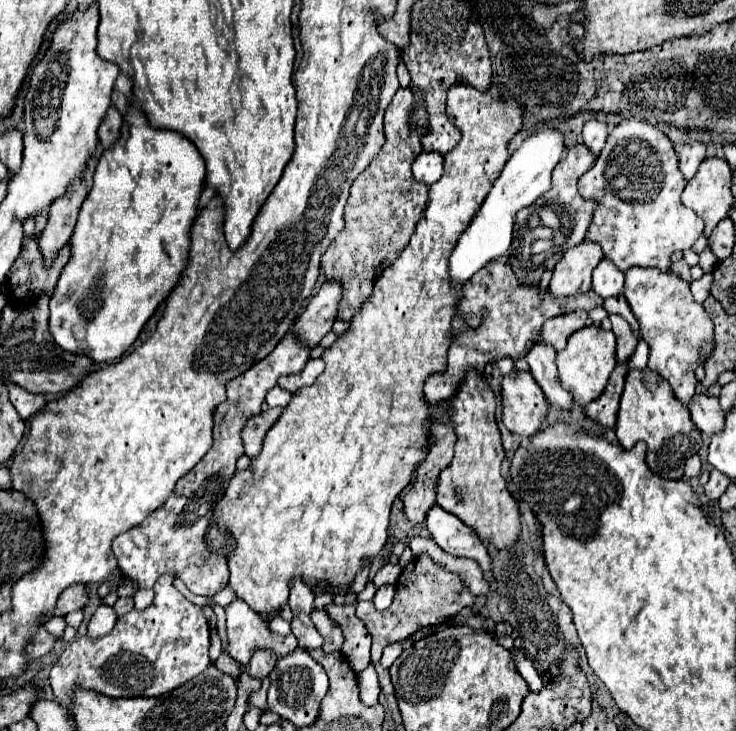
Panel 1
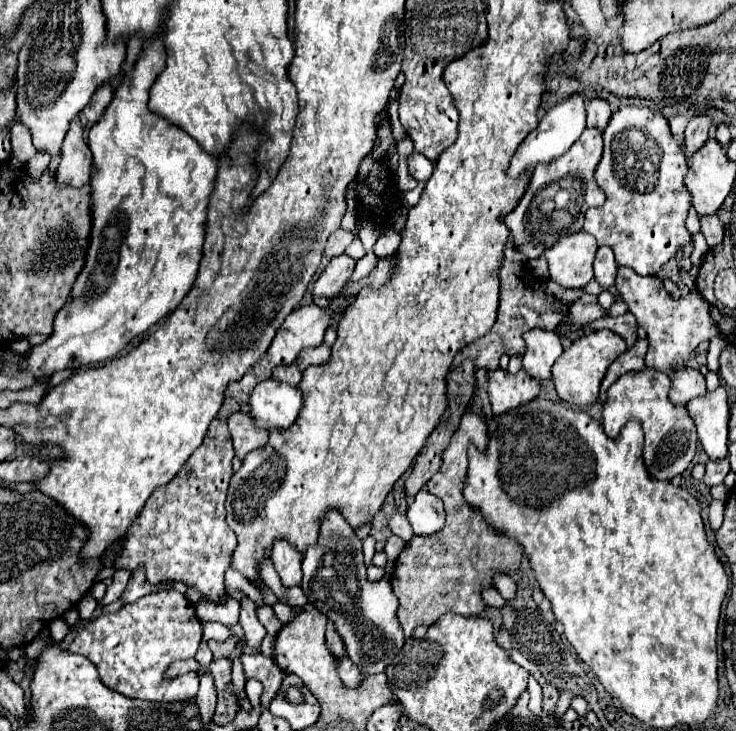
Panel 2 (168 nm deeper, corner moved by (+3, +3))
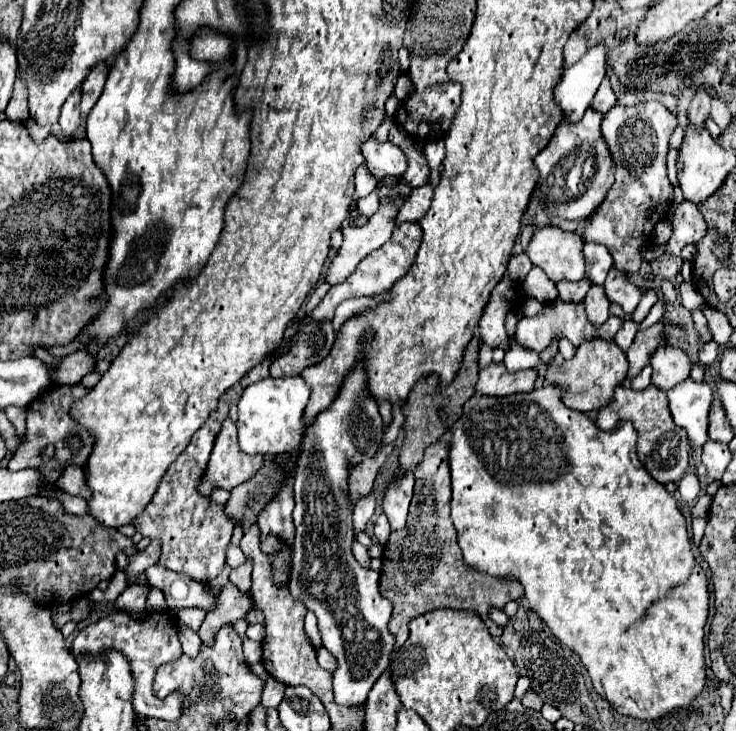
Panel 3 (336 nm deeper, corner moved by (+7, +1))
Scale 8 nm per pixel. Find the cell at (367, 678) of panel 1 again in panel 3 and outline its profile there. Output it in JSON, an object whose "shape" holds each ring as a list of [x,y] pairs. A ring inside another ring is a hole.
{"shape":[[[323,647],[317,651],[317,661],[319,661],[319,665],[321,665],[323,669],[327,669],[329,673],[335,673],[335,669],[337,669],[337,659],[335,659],[333,655],[329,655]]]}

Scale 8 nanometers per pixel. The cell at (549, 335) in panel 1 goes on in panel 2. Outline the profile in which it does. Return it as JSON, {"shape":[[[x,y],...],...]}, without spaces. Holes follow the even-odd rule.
{"shape":[[[581,295],[581,299],[577,299],[577,303],[573,303],[573,307],[569,307],[569,313],[571,313],[575,327],[591,323],[601,317],[607,317],[607,311],[599,305],[595,295]]]}

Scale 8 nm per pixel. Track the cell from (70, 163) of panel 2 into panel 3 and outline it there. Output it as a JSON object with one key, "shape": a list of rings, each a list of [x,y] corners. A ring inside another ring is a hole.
{"shape":[[[73,93],[73,97],[69,97],[69,101],[65,101],[63,109],[61,109],[61,119],[59,119],[59,129],[61,129],[61,137],[65,141],[73,141],[75,133],[81,125],[81,115],[79,115],[79,99],[81,93]]]}

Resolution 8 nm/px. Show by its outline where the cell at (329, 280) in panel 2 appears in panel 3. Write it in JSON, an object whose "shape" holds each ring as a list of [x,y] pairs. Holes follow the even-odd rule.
{"shape":[[[397,185],[395,189],[379,189],[379,187],[377,187],[375,191],[377,191],[379,197],[381,197],[379,209],[369,217],[369,223],[365,223],[365,225],[361,225],[361,227],[343,227],[343,237],[345,237],[345,239],[343,239],[343,245],[341,245],[337,257],[331,261],[331,265],[329,265],[329,269],[327,269],[325,283],[329,283],[329,285],[343,283],[343,281],[357,269],[357,265],[361,263],[361,259],[363,259],[365,255],[369,255],[371,251],[379,249],[379,247],[391,237],[393,227],[395,227],[395,217],[397,217],[397,209],[393,207],[391,199],[393,199],[397,193],[403,193],[403,195],[407,197],[409,191],[411,191],[411,187],[409,187],[409,185]]]}

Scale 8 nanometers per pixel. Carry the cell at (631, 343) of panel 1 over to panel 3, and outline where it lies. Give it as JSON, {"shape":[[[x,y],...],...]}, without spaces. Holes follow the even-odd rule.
{"shape":[[[627,319],[627,321],[623,323],[623,327],[617,331],[617,335],[615,335],[613,341],[615,341],[623,351],[627,351],[627,349],[631,347],[631,343],[633,343],[635,333],[637,333],[637,323],[631,321],[631,319]]]}

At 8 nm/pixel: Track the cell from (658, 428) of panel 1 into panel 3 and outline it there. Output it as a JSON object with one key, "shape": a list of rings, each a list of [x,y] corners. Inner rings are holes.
{"shape":[[[619,385],[615,389],[613,401],[599,409],[597,427],[603,431],[611,431],[621,419],[629,419],[633,423],[633,427],[637,429],[637,435],[639,435],[637,453],[639,453],[639,461],[643,463],[647,473],[659,483],[669,483],[669,481],[677,483],[683,477],[687,463],[689,463],[689,451],[687,451],[689,437],[687,437],[685,429],[675,425],[671,411],[669,411],[667,395],[661,393],[655,385],[649,385],[641,391]]]}

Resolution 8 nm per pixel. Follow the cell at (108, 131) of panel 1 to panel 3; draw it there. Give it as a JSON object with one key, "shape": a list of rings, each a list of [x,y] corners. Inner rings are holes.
{"shape":[[[97,65],[97,69],[93,69],[93,73],[85,79],[85,85],[81,87],[81,115],[83,117],[91,111],[91,107],[101,97],[103,85],[107,81],[107,73],[109,73],[107,65]]]}

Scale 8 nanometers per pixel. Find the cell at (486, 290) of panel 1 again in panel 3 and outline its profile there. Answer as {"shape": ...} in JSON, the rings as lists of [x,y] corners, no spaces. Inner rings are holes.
{"shape":[[[505,275],[499,281],[499,285],[493,289],[491,301],[485,307],[485,313],[479,321],[479,335],[485,345],[493,349],[501,347],[503,351],[509,349],[511,337],[507,335],[507,329],[505,329],[505,317],[511,311],[511,301],[515,295],[519,295],[519,291],[511,281],[511,277]]]}

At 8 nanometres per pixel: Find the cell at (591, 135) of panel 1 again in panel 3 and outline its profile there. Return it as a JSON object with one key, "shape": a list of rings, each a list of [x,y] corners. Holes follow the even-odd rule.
{"shape":[[[603,79],[601,87],[597,89],[597,93],[595,93],[593,101],[591,101],[591,109],[595,109],[595,111],[599,111],[601,115],[605,115],[615,103],[617,103],[617,99],[615,99],[615,93],[611,91],[609,79]]]}

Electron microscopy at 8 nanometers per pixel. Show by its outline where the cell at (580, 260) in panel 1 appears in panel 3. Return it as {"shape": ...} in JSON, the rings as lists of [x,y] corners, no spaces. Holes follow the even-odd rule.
{"shape":[[[559,227],[537,229],[525,253],[555,283],[585,277],[583,239],[577,233],[565,233]]]}

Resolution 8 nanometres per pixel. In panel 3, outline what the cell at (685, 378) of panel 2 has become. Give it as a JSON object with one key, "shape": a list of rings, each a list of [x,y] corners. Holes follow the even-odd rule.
{"shape":[[[665,345],[665,349],[657,349],[651,357],[653,367],[653,385],[661,391],[669,391],[675,385],[683,383],[691,373],[689,357],[679,349]]]}

